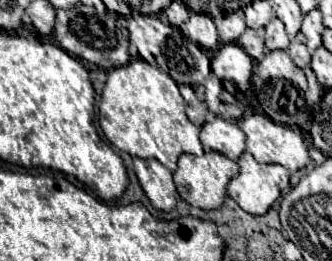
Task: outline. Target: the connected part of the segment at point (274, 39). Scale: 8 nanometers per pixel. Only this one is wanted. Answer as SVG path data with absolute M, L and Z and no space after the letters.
M274 18L266 26L266 48L268 50L278 50L278 48L286 50L288 44L290 44L290 40L288 40L288 34L284 30L284 24L278 18Z

